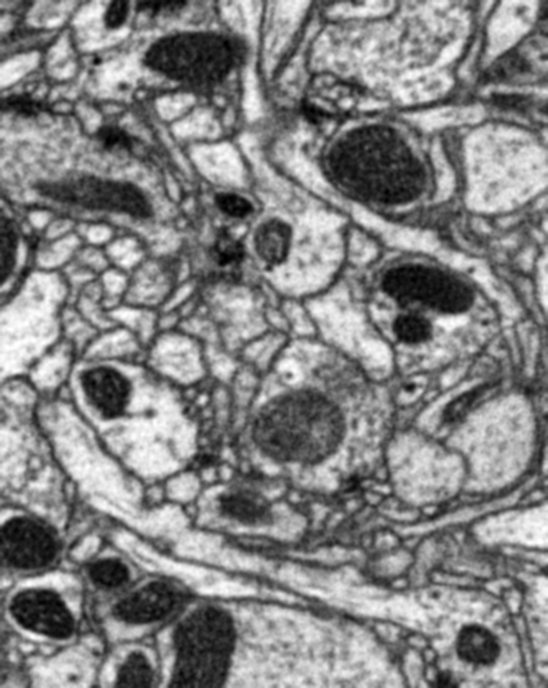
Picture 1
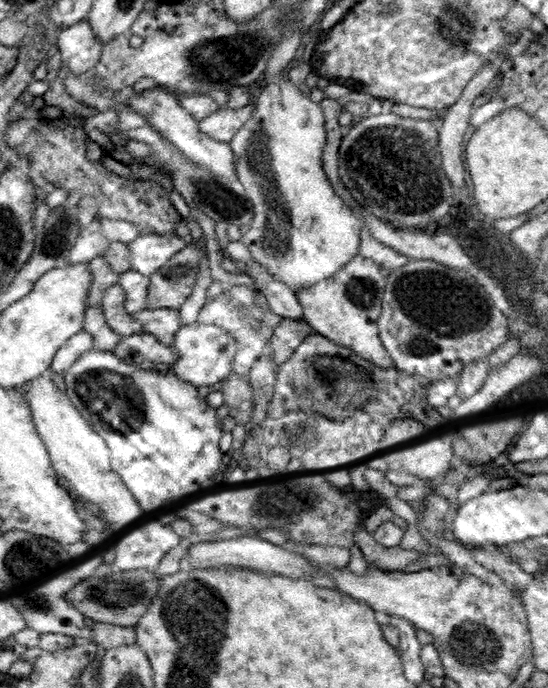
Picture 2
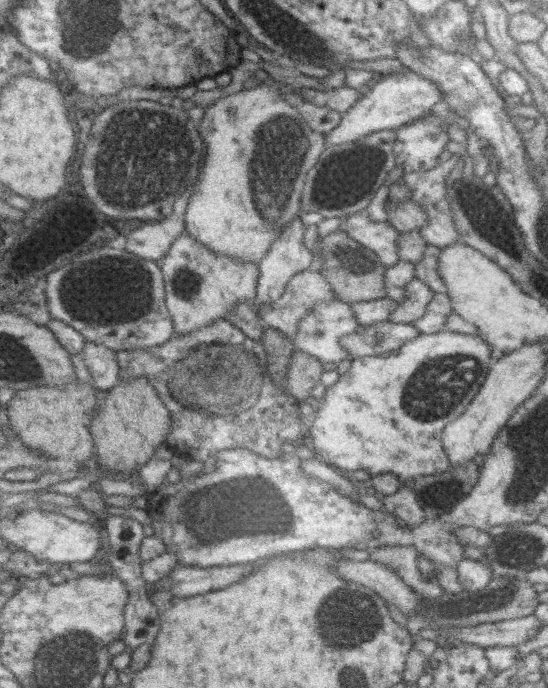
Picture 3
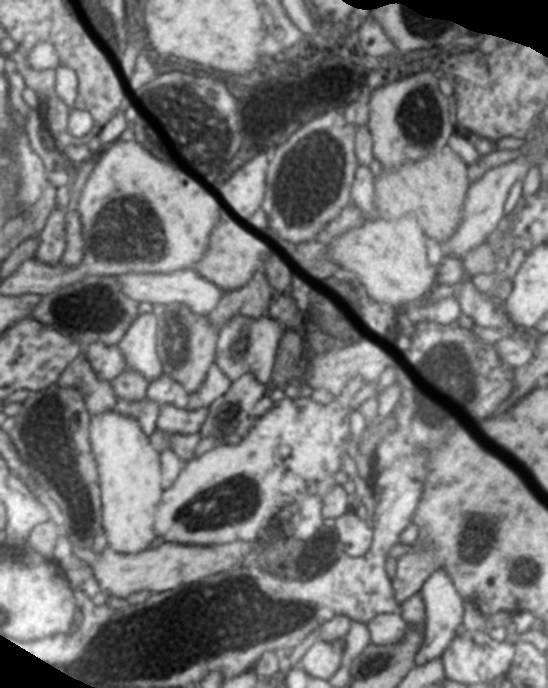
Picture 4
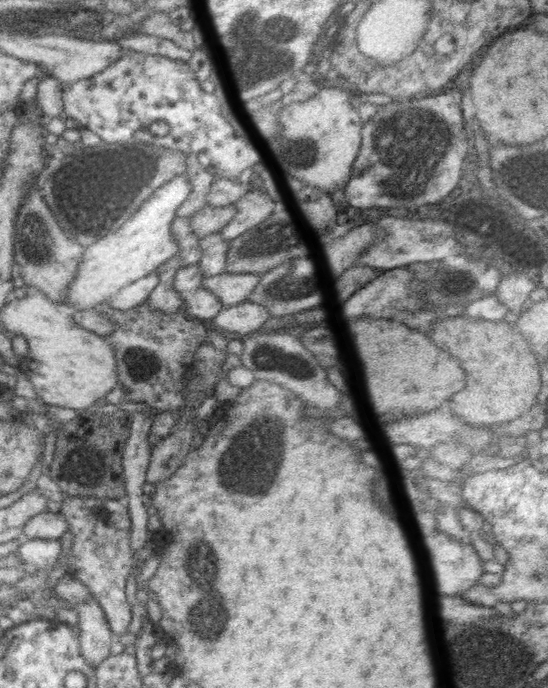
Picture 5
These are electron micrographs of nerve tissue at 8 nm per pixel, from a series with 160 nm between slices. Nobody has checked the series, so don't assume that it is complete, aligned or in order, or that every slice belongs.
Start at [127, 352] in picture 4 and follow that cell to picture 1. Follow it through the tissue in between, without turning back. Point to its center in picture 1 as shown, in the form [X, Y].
[127, 253]

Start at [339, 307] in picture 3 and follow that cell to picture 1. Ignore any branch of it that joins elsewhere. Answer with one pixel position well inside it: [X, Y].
[174, 356]

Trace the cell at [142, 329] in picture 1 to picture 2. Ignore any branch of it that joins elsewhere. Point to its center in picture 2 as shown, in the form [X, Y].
[164, 323]

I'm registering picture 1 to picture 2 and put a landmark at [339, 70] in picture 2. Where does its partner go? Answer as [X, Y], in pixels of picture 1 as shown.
[337, 64]

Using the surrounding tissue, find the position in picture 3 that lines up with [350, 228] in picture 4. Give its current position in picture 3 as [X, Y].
[120, 353]

